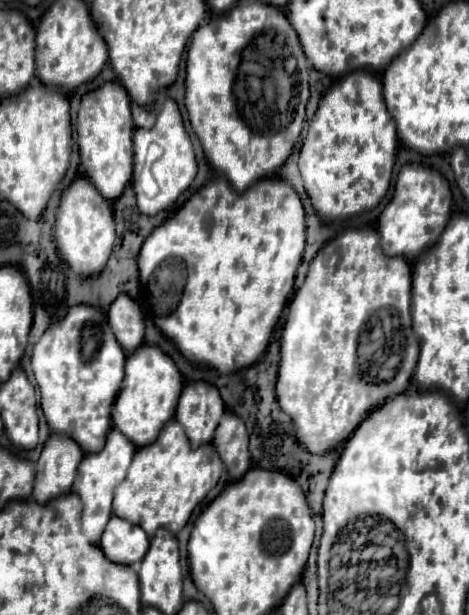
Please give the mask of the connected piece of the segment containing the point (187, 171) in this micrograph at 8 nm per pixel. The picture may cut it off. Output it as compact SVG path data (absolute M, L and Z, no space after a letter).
M167 98L157 122L149 130L137 130L133 134L133 173L131 187L137 196L137 206L143 214L155 216L159 210L169 208L193 182L197 174L197 160L191 138L185 132L179 106L173 98Z

